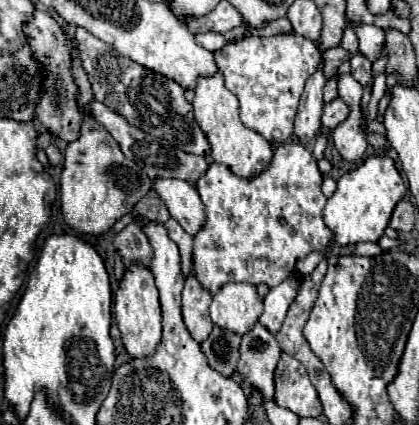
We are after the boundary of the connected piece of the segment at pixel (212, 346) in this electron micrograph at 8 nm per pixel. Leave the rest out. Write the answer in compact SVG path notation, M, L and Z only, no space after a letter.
M215 326L213 332L207 336L207 340L201 344L201 350L215 372L223 374L225 378L231 378L237 372L239 342L241 336Z

